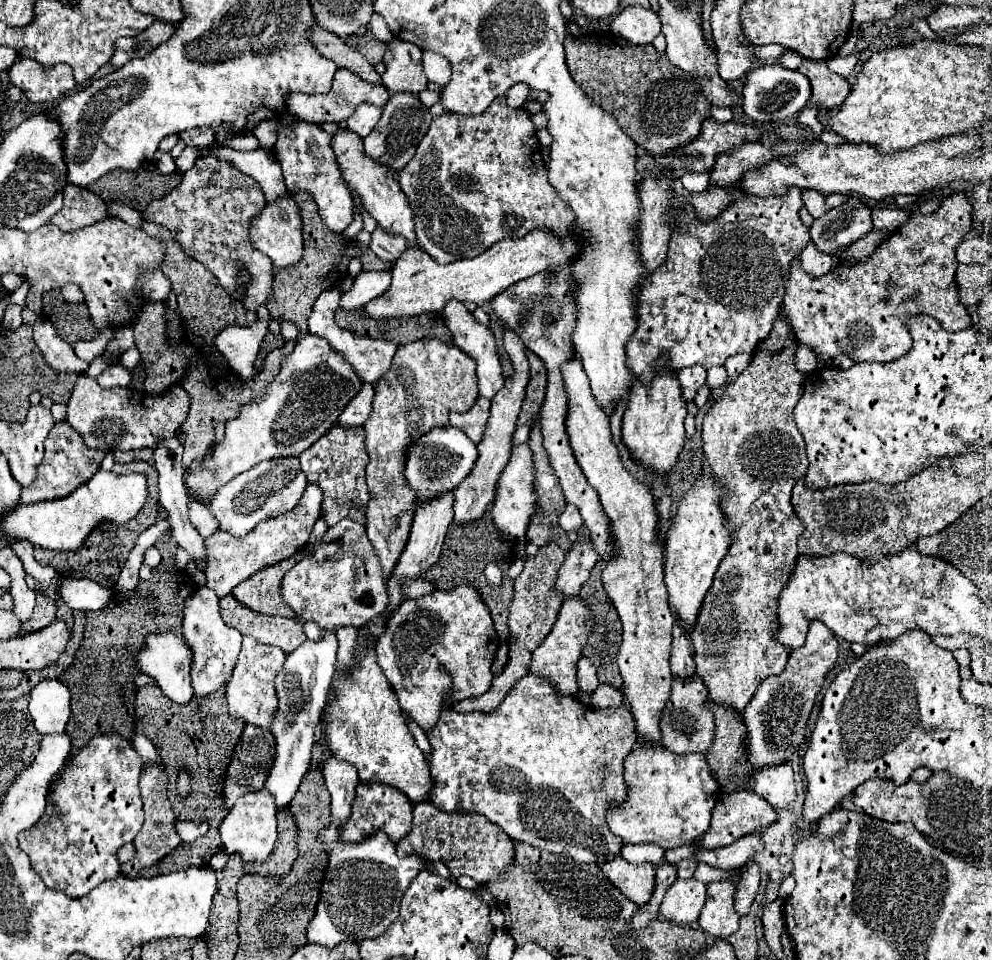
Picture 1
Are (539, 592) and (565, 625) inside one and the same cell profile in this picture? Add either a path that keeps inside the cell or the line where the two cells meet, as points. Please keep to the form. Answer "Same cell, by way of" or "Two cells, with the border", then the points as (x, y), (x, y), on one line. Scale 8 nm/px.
Two cells, with the border (530, 672), (532, 654), (551, 632), (564, 599)

